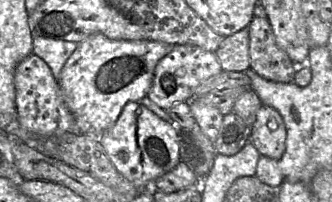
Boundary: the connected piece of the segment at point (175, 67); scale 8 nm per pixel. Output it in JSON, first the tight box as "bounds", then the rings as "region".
{"bounds":[147,45,222,110],"region":[[[173,45],[169,53],[157,63],[147,96],[164,110],[180,102],[190,104],[190,101],[194,99],[196,88],[221,71],[222,66],[214,52],[192,45]]]}

